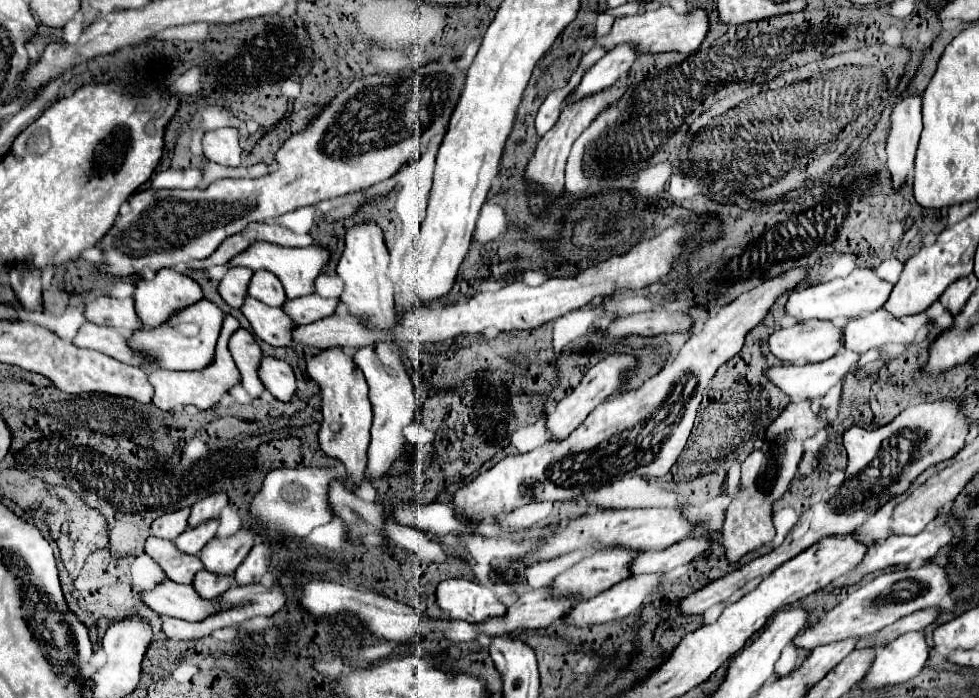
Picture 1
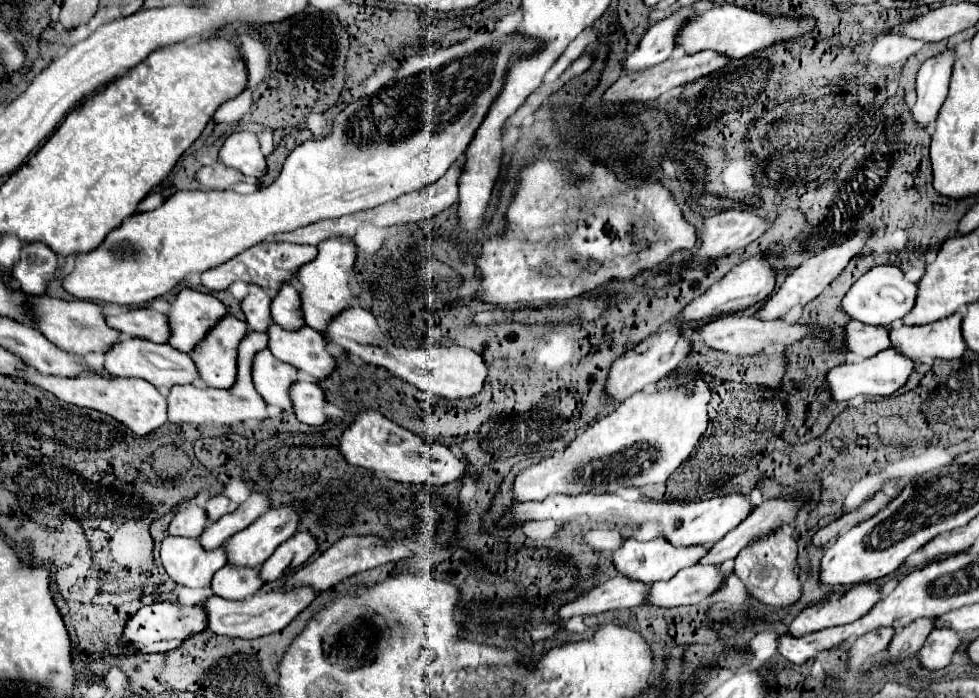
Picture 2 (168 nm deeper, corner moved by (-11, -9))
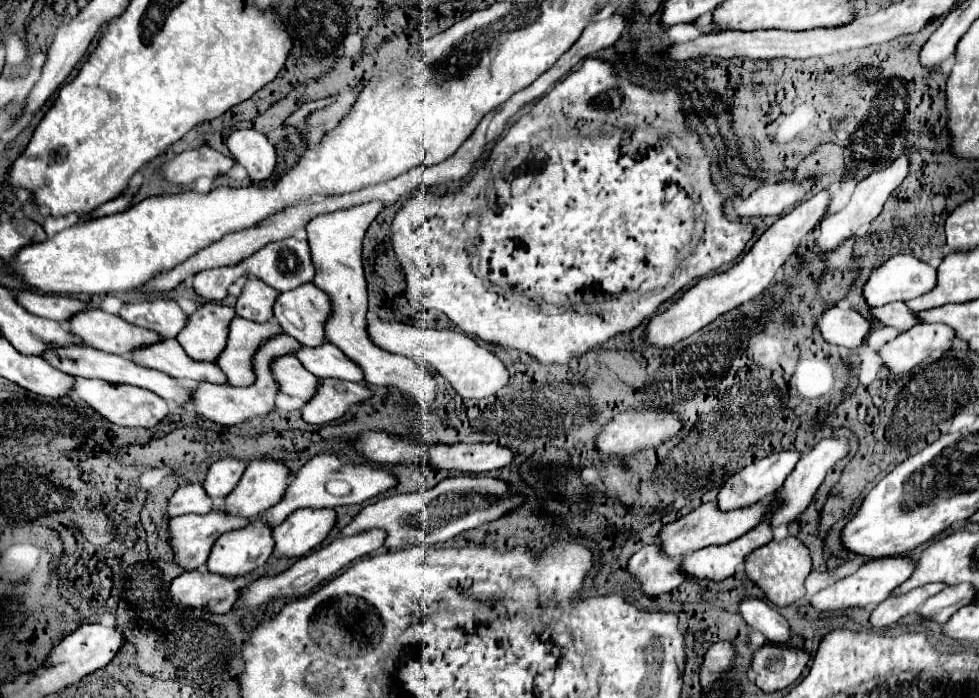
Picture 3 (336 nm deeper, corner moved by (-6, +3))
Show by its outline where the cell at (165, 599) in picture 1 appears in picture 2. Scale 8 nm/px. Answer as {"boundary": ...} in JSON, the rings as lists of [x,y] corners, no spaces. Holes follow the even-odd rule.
{"boundary":[[[295,588],[295,590],[283,590],[283,592],[279,590],[257,592],[239,602],[223,600],[219,596],[209,596],[199,604],[201,608],[205,608],[205,614],[209,616],[207,630],[215,634],[225,634],[225,636],[237,636],[237,638],[259,638],[259,636],[283,630],[301,610],[305,610],[313,602],[315,596],[317,594],[313,594],[309,588]]]}

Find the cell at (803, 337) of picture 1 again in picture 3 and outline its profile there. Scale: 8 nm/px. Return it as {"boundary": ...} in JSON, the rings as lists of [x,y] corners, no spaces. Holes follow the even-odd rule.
{"boundary":[[[892,302],[882,308],[872,308],[872,318],[876,318],[878,322],[882,322],[886,326],[896,326],[902,330],[908,330],[908,328],[920,324],[920,320],[916,320],[916,312],[908,310],[908,306],[904,302]]]}

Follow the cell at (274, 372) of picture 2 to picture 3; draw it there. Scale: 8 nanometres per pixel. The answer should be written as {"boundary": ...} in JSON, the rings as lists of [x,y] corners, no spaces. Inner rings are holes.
{"boundary":[[[294,356],[276,358],[272,364],[272,374],[280,386],[280,392],[302,398],[304,402],[308,402],[320,386],[320,378],[310,374]]]}

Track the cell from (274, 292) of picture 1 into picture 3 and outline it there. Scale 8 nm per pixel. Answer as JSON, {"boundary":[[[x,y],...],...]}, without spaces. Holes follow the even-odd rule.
{"boundary":[[[312,282],[282,292],[274,304],[274,316],[282,330],[308,348],[324,344],[324,324],[330,310],[332,302]]]}

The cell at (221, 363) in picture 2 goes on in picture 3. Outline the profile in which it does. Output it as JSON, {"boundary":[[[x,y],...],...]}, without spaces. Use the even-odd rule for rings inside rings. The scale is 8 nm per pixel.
{"boundary":[[[234,318],[230,324],[230,336],[224,352],[216,360],[216,364],[222,368],[222,372],[228,376],[228,382],[232,386],[250,386],[254,384],[254,368],[252,360],[258,348],[282,334],[282,328],[278,324],[256,324],[252,320]]]}

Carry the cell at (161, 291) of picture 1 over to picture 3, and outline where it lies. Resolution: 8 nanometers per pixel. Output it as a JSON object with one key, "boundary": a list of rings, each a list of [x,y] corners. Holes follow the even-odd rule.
{"boundary":[[[202,304],[196,314],[188,318],[186,328],[176,336],[180,346],[186,350],[186,354],[194,360],[214,362],[220,356],[220,350],[224,350],[224,344],[228,342],[228,324],[236,316],[234,308],[224,304]]]}

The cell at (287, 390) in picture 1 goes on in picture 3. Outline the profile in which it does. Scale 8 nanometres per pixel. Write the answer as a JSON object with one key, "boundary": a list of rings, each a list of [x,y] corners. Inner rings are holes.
{"boundary":[[[326,378],[316,396],[302,408],[302,418],[308,424],[326,424],[342,418],[352,404],[360,404],[368,398],[372,398],[368,386]]]}

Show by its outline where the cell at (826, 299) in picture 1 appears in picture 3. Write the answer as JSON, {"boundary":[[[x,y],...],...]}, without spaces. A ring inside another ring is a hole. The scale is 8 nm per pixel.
{"boundary":[[[896,254],[886,264],[872,270],[872,276],[864,286],[864,298],[870,306],[884,306],[888,302],[906,302],[918,298],[932,288],[936,288],[936,268],[910,254]]]}

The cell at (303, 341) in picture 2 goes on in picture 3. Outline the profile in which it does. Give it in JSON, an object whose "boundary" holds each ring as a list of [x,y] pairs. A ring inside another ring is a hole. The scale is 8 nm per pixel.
{"boundary":[[[324,342],[318,348],[302,346],[294,354],[308,372],[312,372],[318,378],[338,378],[348,382],[364,382],[364,372],[360,366],[356,366],[340,348],[336,348],[330,342]]]}

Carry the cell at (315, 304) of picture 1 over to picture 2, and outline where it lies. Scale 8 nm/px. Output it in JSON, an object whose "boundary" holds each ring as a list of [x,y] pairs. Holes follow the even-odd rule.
{"boundary":[[[345,308],[343,312],[339,312],[337,318],[329,320],[323,338],[327,342],[339,344],[347,352],[359,356],[361,360],[365,360],[369,364],[387,368],[391,374],[403,378],[405,382],[409,382],[425,392],[433,392],[433,394],[445,396],[445,398],[477,394],[487,376],[487,366],[485,366],[483,358],[469,348],[463,348],[457,344],[453,344],[449,348],[437,348],[437,346],[403,348],[403,346],[391,344],[391,340],[387,340],[387,336],[379,330],[375,316],[363,308]]]}

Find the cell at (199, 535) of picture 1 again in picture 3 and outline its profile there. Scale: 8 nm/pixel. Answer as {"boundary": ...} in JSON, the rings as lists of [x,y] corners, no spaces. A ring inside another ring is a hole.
{"boundary":[[[252,460],[238,486],[226,496],[220,508],[252,520],[284,498],[290,478],[292,474],[284,462]]]}

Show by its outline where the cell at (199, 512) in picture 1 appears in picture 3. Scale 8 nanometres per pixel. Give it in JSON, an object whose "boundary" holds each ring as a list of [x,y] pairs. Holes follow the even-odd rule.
{"boundary":[[[224,458],[224,460],[214,462],[204,480],[206,494],[212,500],[226,498],[240,482],[244,470],[246,470],[246,462],[238,460],[238,458]]]}

